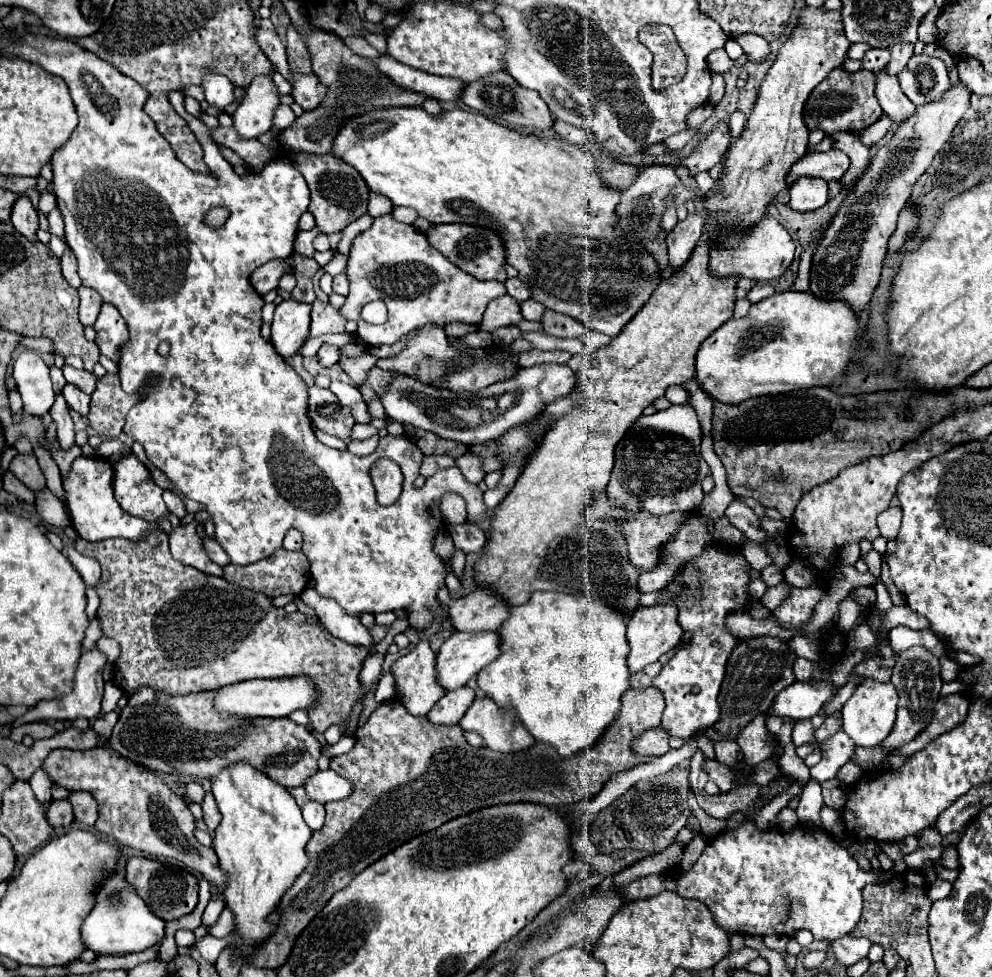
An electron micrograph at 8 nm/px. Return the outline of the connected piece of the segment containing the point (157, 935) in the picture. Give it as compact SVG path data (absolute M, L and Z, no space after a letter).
M118 871L104 877L94 891L94 907L82 923L82 941L96 955L128 955L134 951L144 951L164 937L166 923L158 919L138 897L132 883L126 881Z

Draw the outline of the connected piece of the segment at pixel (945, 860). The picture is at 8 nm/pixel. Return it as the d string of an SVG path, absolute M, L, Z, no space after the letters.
M948 845L944 851L942 851L942 857L940 857L942 865L949 869L958 869L958 853L956 853L956 847L954 845Z

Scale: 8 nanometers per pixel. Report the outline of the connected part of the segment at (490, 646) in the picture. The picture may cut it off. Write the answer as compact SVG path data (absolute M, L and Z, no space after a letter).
M456 631L454 635L450 635L442 643L440 653L436 657L436 669L438 669L440 685L446 691L466 685L470 681L470 677L474 677L488 663L496 661L496 655L500 655L500 643L502 643L502 639L500 639L498 631L488 631L488 633L460 633L460 631Z

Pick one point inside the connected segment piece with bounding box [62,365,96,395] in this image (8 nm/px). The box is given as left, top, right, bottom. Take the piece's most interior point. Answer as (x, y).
(83, 380)

